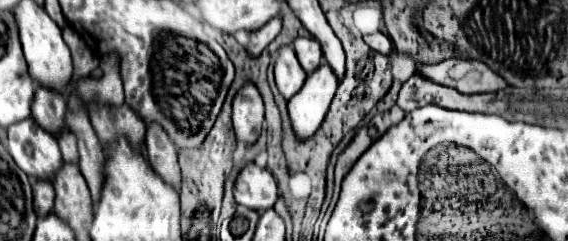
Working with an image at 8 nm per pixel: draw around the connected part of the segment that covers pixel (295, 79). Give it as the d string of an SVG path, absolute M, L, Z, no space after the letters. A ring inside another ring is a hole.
M291 45L279 47L279 55L275 59L275 81L285 99L291 99L305 83L307 73L303 71L301 63Z

